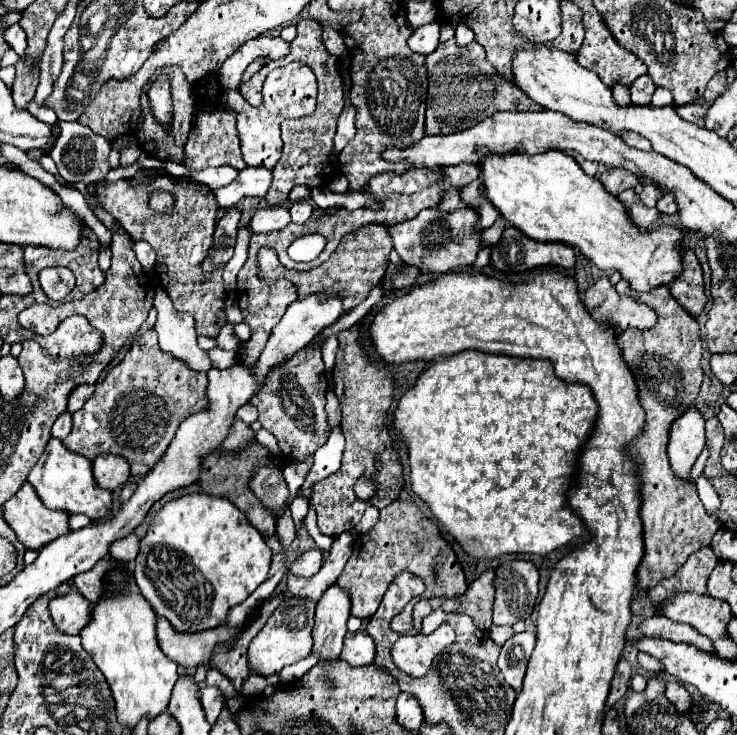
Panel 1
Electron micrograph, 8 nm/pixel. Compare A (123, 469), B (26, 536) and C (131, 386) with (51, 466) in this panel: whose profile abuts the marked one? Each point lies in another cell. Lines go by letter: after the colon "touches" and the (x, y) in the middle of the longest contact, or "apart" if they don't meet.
A: touches (95, 479)
B: touches (43, 502)
C: touches (75, 451)

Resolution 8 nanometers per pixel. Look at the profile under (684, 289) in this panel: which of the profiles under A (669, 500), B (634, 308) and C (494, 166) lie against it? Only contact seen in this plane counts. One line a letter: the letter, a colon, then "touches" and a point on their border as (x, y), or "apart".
A: touches (679, 303)
B: apart
C: touches (680, 266)

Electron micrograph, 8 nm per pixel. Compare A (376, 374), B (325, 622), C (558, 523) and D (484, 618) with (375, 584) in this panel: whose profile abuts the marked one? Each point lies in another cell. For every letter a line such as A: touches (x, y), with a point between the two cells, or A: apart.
A: touches (389, 504)
B: touches (347, 595)
C: touches (437, 523)
D: touches (463, 592)

